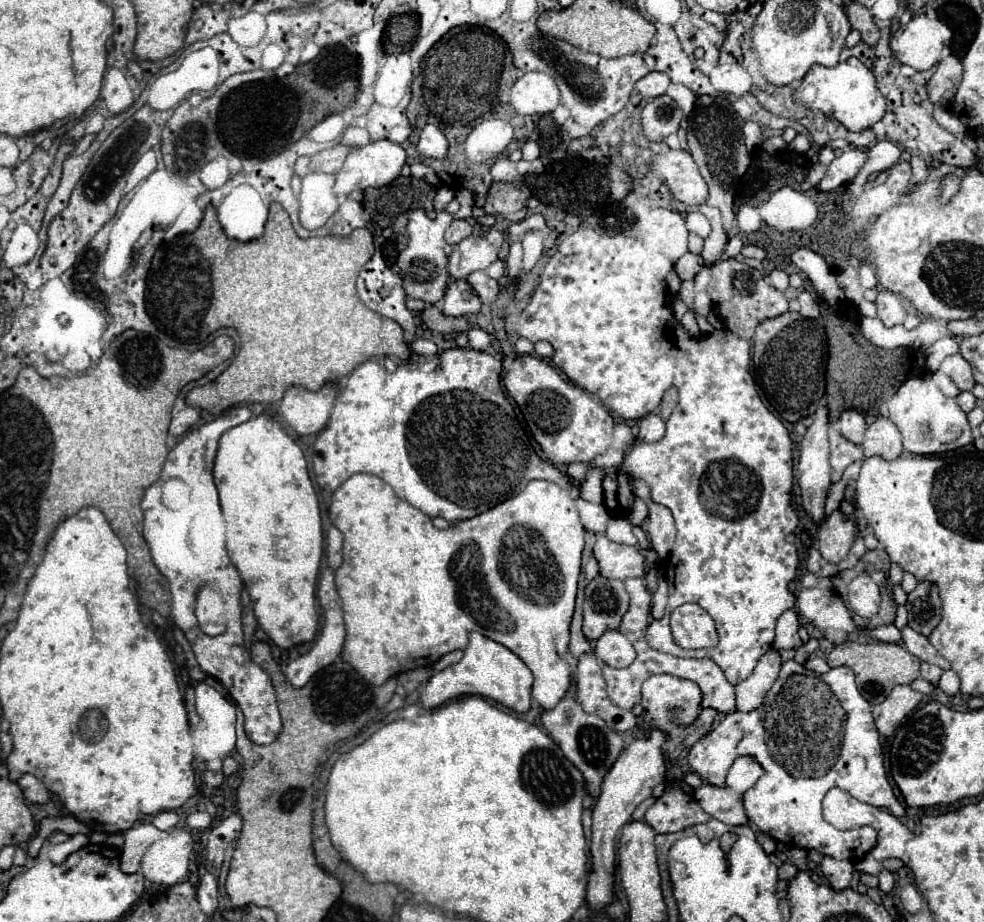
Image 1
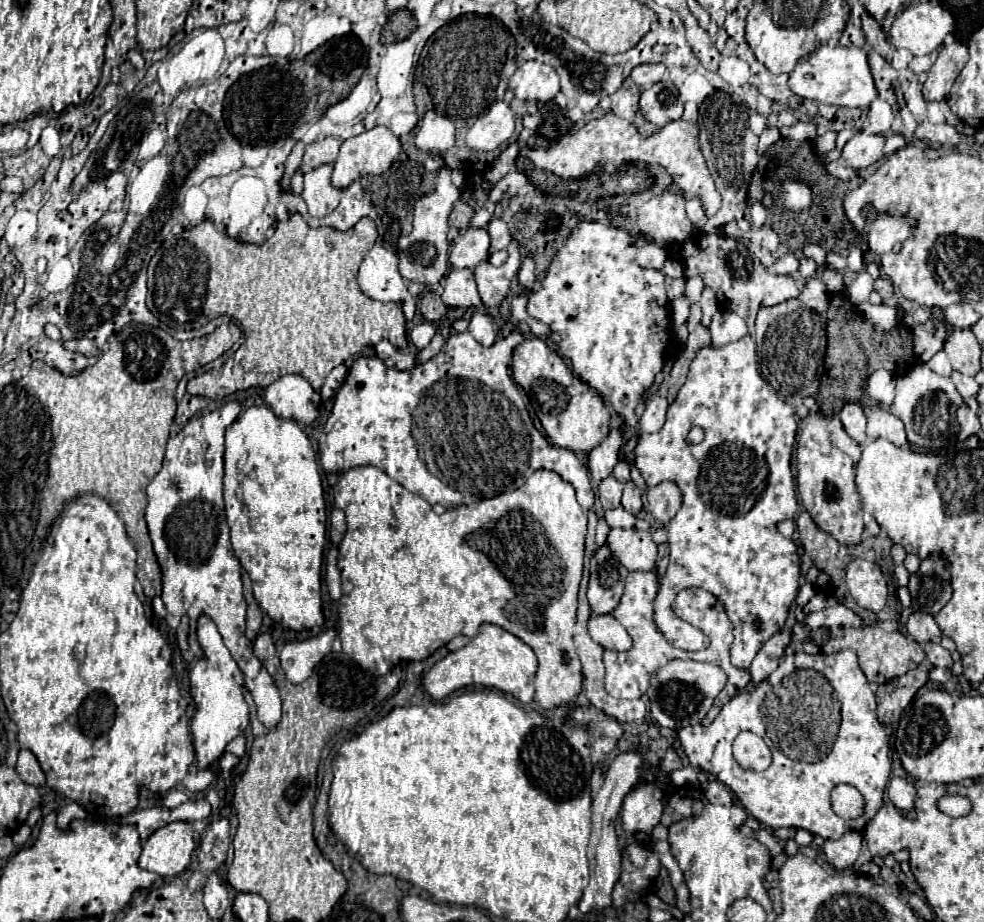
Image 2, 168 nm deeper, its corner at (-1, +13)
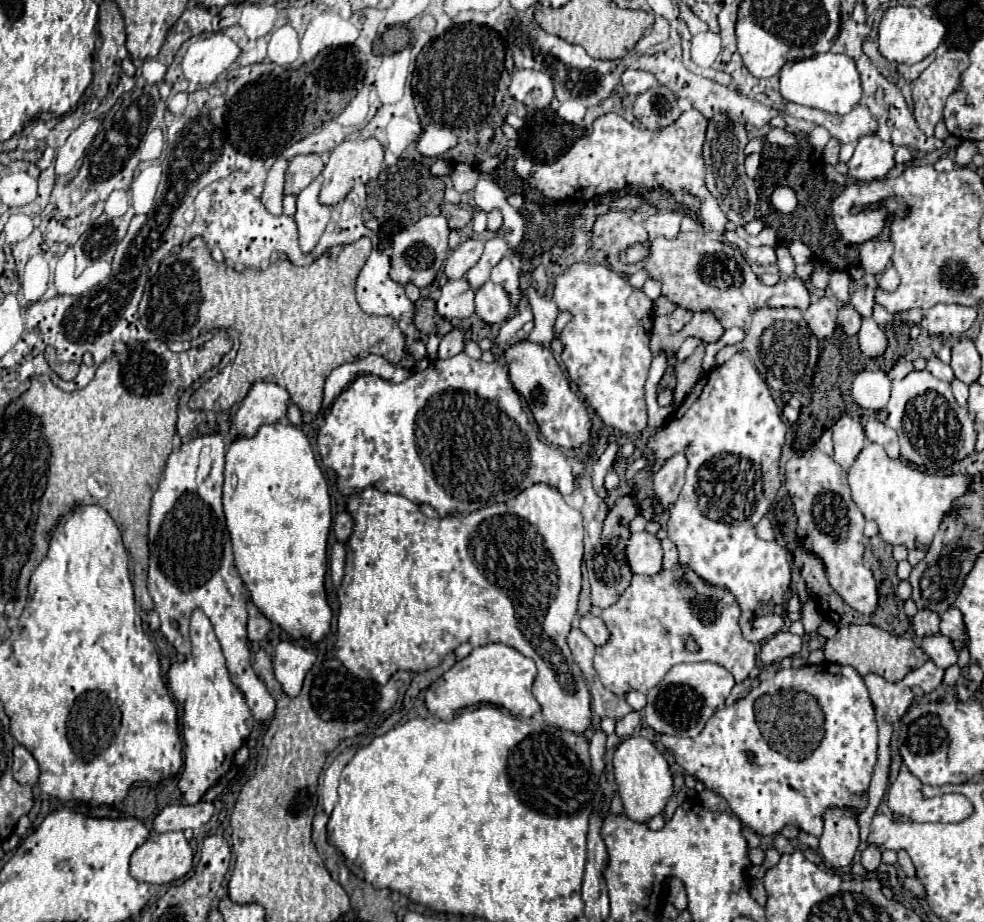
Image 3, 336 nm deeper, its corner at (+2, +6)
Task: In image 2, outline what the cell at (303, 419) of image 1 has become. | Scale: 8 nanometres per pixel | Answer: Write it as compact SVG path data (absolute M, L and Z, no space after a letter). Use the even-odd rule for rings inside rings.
M283 375L263 391L263 401L279 417L309 425L319 417L321 395L301 375Z

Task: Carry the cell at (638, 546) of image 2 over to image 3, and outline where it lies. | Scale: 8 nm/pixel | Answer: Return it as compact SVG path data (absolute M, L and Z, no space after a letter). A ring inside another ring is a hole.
M632 534L626 546L628 564L634 574L656 574L662 570L662 546L654 534Z

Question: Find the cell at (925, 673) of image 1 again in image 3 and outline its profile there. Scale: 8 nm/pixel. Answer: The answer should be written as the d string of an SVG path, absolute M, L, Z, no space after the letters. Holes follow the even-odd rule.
M934 634L934 636L924 636L920 648L936 662L936 666L948 668L948 666L956 664L956 660L958 660L958 652L954 650L952 642L954 640L944 634Z

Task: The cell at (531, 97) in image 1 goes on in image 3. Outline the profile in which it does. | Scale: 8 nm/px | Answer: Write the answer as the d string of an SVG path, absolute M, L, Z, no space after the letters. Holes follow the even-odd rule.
M516 70L508 90L512 98L532 108L546 108L554 98L552 78L536 70Z

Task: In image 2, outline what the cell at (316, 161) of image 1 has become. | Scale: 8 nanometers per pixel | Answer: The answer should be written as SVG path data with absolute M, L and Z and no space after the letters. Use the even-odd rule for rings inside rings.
M325 137L323 141L307 145L299 171L305 173L305 171L311 171L317 165L333 163L339 155L339 149L341 149L341 139L339 137Z

